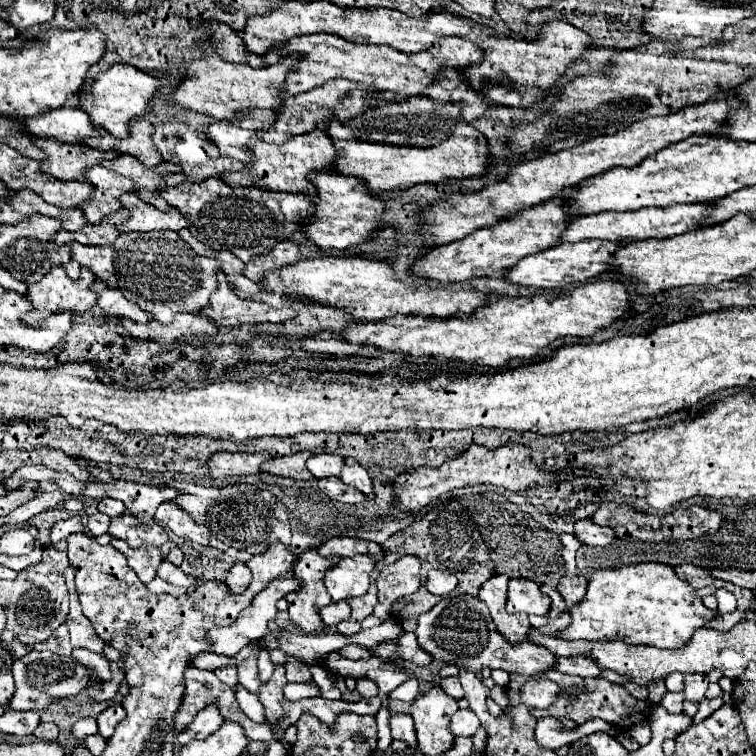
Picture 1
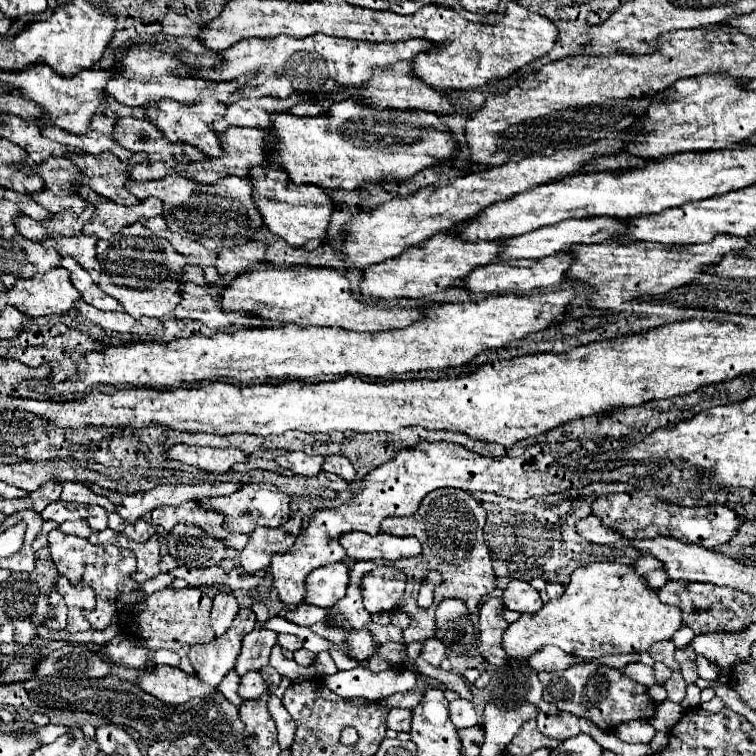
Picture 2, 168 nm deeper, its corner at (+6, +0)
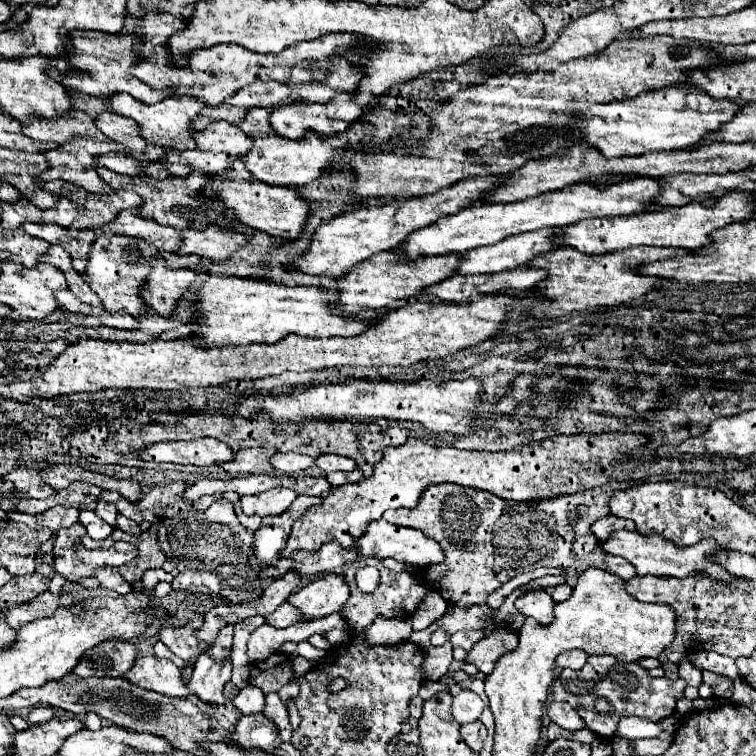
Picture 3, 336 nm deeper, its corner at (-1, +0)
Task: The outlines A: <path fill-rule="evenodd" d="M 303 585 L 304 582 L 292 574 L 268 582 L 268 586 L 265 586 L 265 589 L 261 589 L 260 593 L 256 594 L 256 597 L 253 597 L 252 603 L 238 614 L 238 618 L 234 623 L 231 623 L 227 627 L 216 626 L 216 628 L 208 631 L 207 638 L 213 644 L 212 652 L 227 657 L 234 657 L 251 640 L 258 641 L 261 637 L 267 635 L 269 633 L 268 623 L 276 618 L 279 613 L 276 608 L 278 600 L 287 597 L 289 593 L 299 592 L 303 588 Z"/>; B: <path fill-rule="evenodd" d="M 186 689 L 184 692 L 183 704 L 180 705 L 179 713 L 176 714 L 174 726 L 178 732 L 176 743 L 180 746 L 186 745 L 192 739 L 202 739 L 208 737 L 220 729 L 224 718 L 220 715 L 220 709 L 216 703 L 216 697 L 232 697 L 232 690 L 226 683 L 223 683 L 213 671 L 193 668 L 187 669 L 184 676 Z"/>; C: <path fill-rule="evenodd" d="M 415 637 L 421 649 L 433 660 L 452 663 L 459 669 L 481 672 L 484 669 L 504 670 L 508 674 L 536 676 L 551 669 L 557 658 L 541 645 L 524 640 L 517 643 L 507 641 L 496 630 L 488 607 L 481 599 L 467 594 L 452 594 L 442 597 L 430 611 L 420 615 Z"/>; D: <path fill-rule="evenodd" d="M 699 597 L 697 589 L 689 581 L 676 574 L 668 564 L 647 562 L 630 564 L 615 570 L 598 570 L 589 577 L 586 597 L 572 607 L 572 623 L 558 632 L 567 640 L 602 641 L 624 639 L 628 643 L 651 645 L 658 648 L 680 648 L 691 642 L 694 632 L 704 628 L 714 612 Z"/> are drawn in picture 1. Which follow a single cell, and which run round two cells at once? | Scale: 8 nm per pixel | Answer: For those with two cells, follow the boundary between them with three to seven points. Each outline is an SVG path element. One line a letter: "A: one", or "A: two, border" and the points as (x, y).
A: one
B: two, border (211, 703), (206, 704), (191, 722), (182, 731), (178, 732)
C: one
D: one

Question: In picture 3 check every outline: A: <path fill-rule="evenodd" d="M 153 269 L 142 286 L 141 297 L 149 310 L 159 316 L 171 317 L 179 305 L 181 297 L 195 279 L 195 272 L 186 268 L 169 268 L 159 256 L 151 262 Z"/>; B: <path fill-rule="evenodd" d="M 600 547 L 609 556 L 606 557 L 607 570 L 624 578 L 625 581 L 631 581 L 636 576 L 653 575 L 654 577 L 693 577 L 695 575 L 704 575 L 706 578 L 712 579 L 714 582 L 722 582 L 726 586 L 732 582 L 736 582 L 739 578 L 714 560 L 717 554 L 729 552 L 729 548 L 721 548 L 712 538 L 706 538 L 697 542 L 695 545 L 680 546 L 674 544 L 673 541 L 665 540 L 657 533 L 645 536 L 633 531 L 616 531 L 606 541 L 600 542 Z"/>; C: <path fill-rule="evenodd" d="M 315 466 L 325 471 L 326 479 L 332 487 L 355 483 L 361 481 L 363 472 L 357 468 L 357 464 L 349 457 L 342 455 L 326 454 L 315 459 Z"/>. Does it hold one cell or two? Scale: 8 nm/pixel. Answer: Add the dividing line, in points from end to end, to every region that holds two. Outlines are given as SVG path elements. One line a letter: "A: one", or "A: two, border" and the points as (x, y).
A: one
B: two, border (609, 555), (617, 554), (626, 558), (638, 575)
C: two, border (356, 468), (350, 471), (330, 471), (327, 473)

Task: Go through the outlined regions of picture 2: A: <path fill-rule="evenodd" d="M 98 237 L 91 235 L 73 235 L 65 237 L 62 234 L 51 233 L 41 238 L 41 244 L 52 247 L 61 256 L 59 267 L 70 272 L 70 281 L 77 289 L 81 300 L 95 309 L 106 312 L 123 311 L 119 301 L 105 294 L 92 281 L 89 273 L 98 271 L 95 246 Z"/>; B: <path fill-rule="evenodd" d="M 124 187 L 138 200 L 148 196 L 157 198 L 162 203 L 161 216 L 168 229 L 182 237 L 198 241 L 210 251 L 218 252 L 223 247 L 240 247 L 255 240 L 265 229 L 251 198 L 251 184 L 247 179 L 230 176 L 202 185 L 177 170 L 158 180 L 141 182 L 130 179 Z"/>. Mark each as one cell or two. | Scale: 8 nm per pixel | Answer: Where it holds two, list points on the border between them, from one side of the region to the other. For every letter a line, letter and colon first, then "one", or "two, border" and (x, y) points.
A: two, border (61, 257), (71, 256), (88, 273)
B: one

